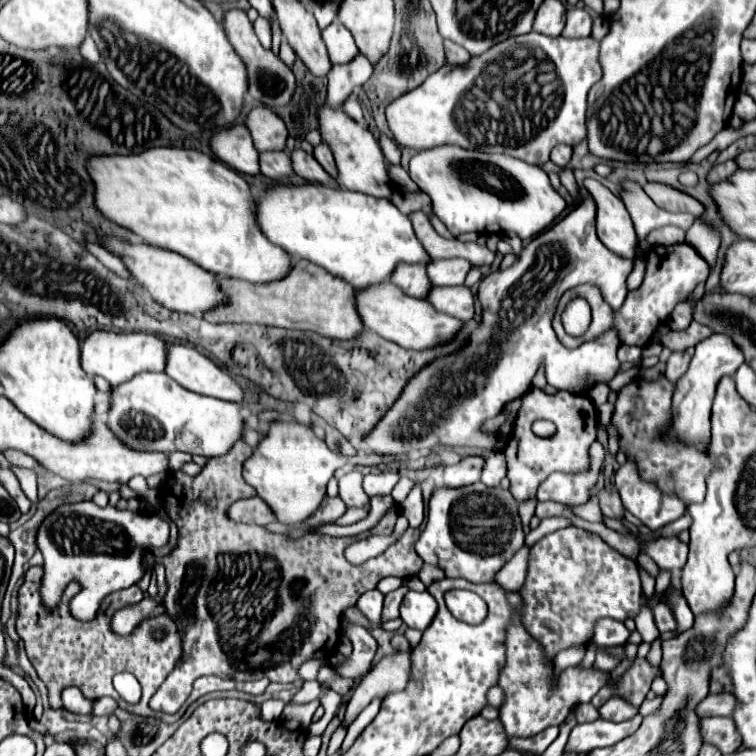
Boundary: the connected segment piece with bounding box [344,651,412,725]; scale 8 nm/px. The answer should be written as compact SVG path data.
M396 651L392 655L382 657L368 675L360 681L360 685L354 689L348 705L344 723L350 725L356 715L374 699L374 697L386 697L388 693L400 691L408 683L410 675L410 651Z

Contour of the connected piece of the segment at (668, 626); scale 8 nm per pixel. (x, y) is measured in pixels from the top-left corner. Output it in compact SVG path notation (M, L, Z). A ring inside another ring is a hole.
M658 603L656 607L652 607L652 613L654 613L654 623L656 623L656 627L658 627L660 633L668 633L668 631L674 631L676 629L674 617L668 611L666 603Z

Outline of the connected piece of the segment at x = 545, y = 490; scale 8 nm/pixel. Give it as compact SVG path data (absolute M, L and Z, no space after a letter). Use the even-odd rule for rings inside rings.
M594 441L588 451L590 465L588 471L580 473L552 473L540 487L538 487L538 501L566 501L568 505L578 505L588 501L588 493L594 489L600 469L606 457L606 449Z

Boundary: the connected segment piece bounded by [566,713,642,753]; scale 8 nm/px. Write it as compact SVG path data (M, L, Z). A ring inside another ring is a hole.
M636 713L630 721L604 721L596 719L590 723L576 723L572 729L566 743L566 751L576 751L576 753L588 753L592 749L603 748L615 745L632 735L642 723L642 715Z

